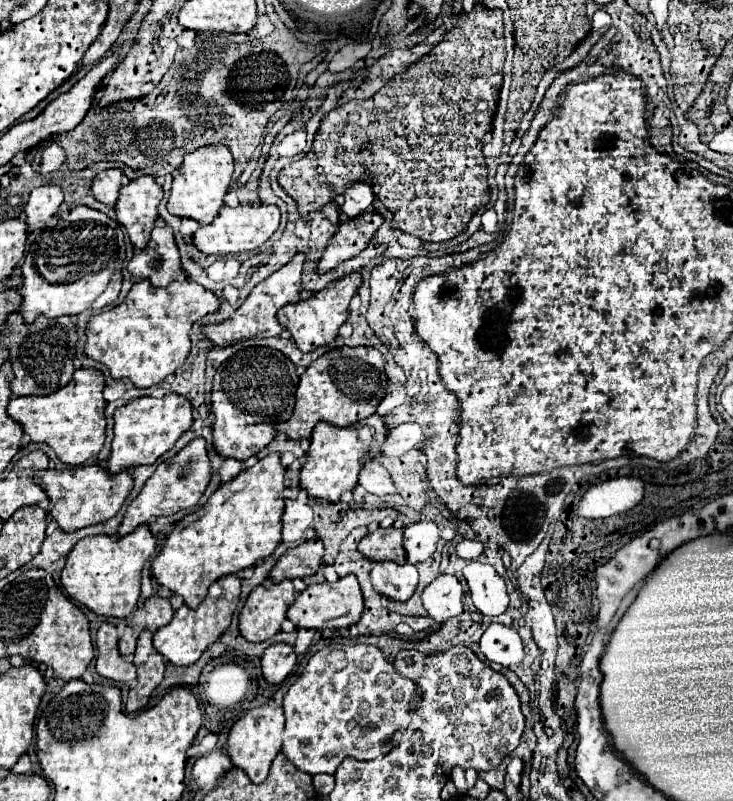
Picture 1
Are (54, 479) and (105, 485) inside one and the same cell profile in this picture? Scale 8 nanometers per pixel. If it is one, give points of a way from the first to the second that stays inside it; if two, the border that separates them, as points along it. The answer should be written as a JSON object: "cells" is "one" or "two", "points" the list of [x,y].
{"cells":"one","points":[[87,480]]}

